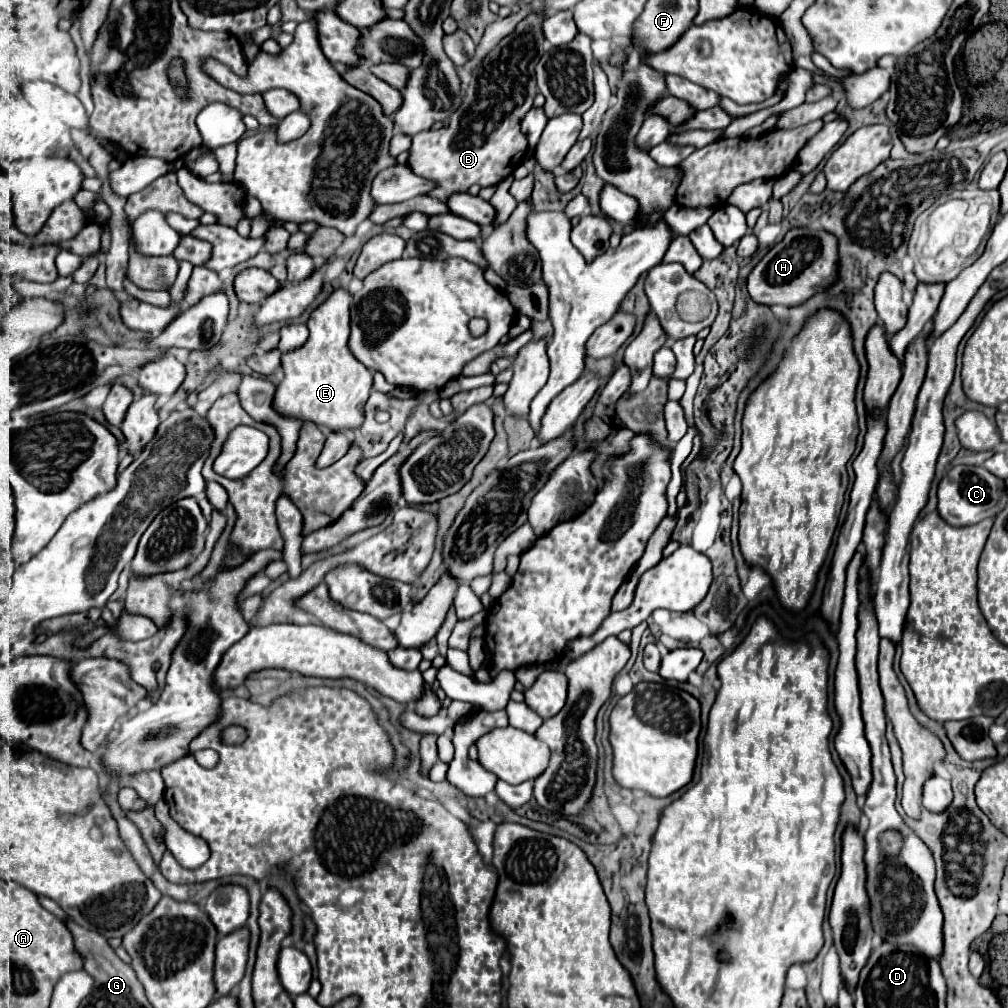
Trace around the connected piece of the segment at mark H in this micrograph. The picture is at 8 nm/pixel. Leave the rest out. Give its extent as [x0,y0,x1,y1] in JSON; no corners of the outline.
[747,228,837,306]

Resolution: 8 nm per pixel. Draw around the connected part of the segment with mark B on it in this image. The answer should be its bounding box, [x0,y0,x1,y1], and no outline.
[407,12,545,202]

